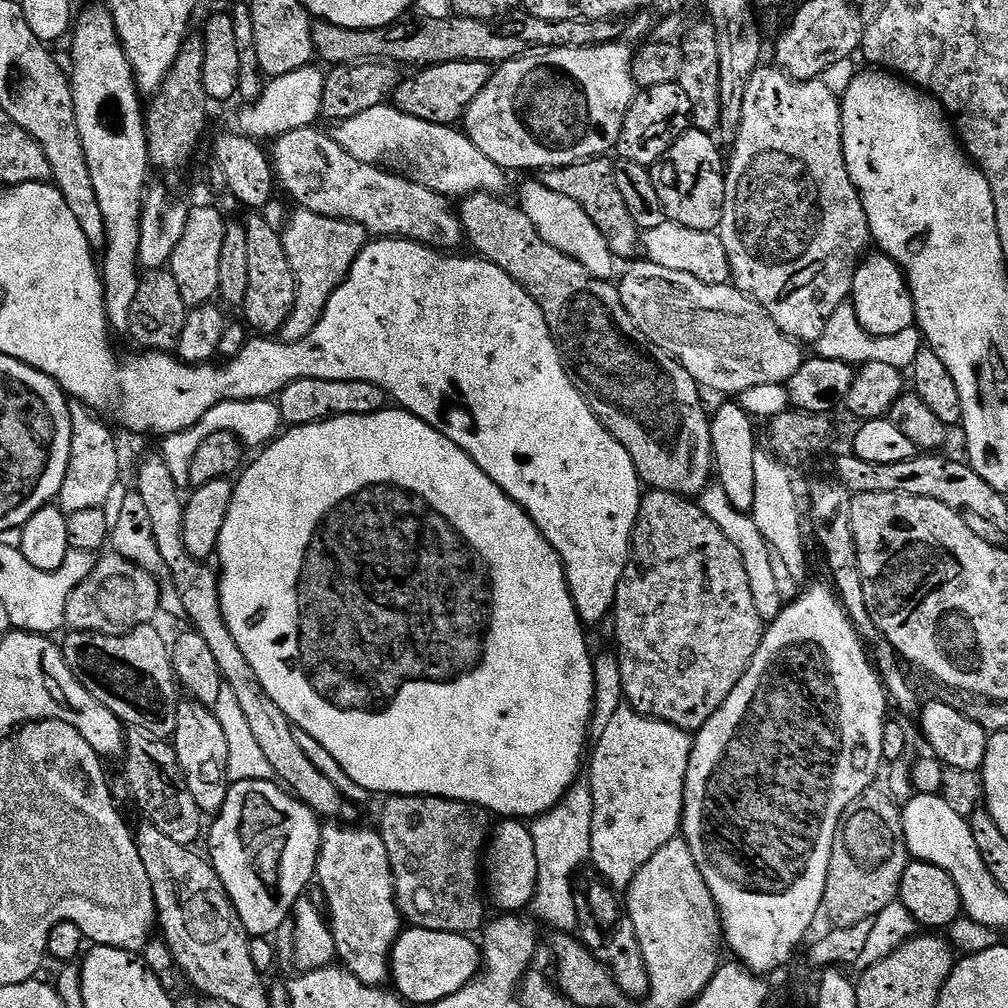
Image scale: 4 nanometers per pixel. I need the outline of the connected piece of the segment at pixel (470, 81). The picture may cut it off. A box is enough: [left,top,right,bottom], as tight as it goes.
[390,62,494,125]

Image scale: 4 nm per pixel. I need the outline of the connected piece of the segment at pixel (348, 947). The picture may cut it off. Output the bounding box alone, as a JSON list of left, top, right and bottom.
[316,822,402,986]

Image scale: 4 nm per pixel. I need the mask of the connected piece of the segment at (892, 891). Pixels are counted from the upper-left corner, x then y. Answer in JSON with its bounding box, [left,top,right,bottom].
[823,786,910,927]

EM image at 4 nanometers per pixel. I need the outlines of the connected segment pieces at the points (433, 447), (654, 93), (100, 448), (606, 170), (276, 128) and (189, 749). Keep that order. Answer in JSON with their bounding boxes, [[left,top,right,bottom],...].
[[218,410,596,818],[618,83,691,169],[58,400,122,516],[538,158,642,262],[235,66,324,142],[174,699,230,814]]

